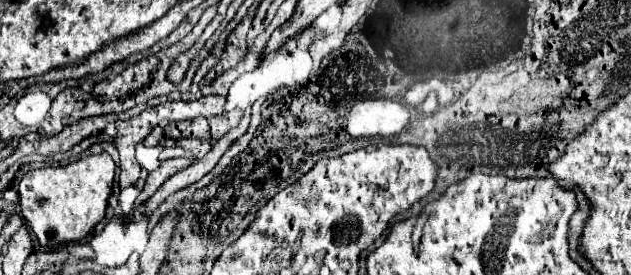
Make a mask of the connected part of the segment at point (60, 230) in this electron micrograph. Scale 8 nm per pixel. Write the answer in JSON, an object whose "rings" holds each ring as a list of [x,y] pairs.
{"rings":[[[109,153],[89,155],[65,167],[43,167],[27,171],[19,183],[21,217],[27,229],[45,249],[57,247],[63,241],[69,243],[87,237],[105,217],[113,177],[115,163]]]}

